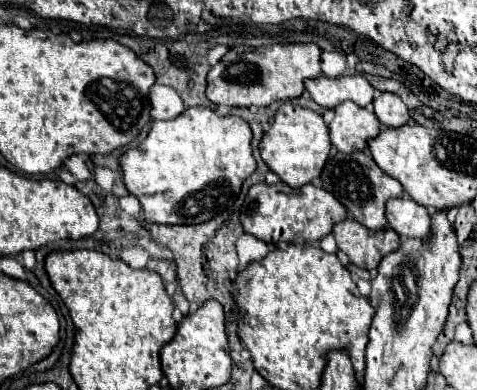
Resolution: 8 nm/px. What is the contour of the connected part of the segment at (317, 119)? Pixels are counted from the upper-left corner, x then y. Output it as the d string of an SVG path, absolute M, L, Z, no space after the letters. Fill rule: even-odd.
M285 102L279 106L271 130L265 132L259 148L261 158L271 168L271 172L275 172L291 188L301 188L317 180L321 176L321 170L325 168L325 162L329 160L331 150L329 126L323 122L321 114Z

